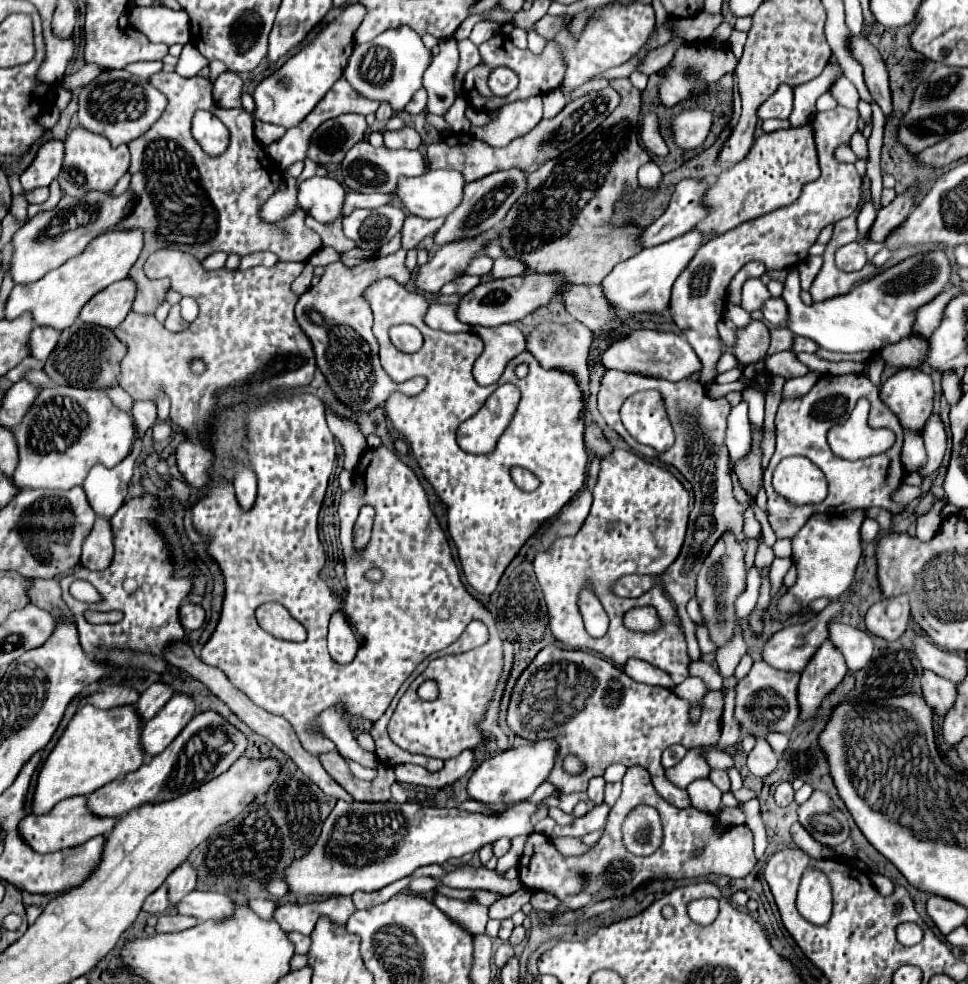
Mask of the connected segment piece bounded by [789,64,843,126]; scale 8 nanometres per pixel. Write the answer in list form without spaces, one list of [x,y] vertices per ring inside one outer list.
[[[827,64],[815,80],[795,88],[795,104],[793,104],[793,112],[789,116],[791,126],[803,126],[809,120],[813,120],[815,114],[817,114],[817,110],[815,110],[817,98],[821,94],[829,92],[831,86],[835,84],[835,80],[841,78],[841,76],[843,76],[843,70],[839,66]]]

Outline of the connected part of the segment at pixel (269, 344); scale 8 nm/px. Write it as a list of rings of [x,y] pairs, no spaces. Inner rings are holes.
[[[163,248],[163,250],[153,252],[153,254],[147,258],[147,262],[145,262],[145,274],[147,274],[147,276],[167,276],[167,278],[171,280],[171,288],[173,288],[175,292],[179,292],[181,296],[193,296],[193,298],[197,300],[197,304],[199,304],[199,316],[193,320],[193,324],[191,324],[187,330],[175,334],[175,332],[169,332],[167,328],[163,328],[163,324],[159,324],[159,322],[155,320],[155,316],[143,316],[143,314],[137,314],[137,312],[129,312],[129,316],[123,320],[123,324],[119,324],[119,326],[115,328],[115,334],[129,346],[129,352],[127,352],[125,360],[121,362],[121,380],[119,380],[119,386],[121,386],[125,392],[129,392],[129,396],[131,396],[133,400],[153,400],[155,394],[159,394],[159,392],[163,392],[163,394],[171,400],[171,422],[177,424],[177,426],[181,426],[183,432],[187,434],[187,438],[177,446],[177,454],[175,454],[175,456],[177,456],[177,468],[179,468],[181,476],[185,478],[185,482],[187,482],[189,486],[197,488],[197,490],[203,490],[203,488],[209,484],[207,466],[211,466],[213,460],[215,460],[213,450],[207,446],[207,442],[211,444],[211,438],[213,438],[213,424],[211,424],[211,420],[217,420],[217,416],[219,416],[221,412],[225,412],[227,408],[233,408],[233,406],[237,406],[237,404],[247,404],[247,402],[249,402],[251,398],[255,398],[255,396],[257,396],[257,398],[265,398],[265,396],[275,394],[275,392],[295,390],[295,388],[307,386],[307,384],[313,380],[313,374],[315,374],[315,354],[313,354],[313,348],[311,348],[309,338],[307,338],[305,332],[299,328],[299,324],[297,324],[297,320],[295,320],[295,314],[293,314],[295,304],[297,304],[297,300],[299,300],[299,294],[295,294],[295,292],[291,290],[291,284],[293,284],[293,280],[301,274],[301,270],[303,270],[303,264],[301,264],[301,262],[277,262],[277,264],[271,266],[271,268],[255,266],[255,268],[249,268],[249,270],[227,270],[227,268],[205,270],[205,268],[201,266],[201,262],[199,262],[193,254],[187,254],[187,252],[181,252],[181,250],[171,250],[171,248]],[[193,360],[205,362],[207,370],[201,372],[201,374],[195,374],[195,372],[191,370]]]

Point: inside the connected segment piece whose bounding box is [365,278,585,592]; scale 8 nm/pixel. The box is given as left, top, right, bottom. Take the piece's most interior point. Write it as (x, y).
(488, 517)

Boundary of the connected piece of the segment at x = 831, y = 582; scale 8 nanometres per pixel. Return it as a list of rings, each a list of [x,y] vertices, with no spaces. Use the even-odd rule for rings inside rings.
[[[848,510],[838,516],[813,514],[807,524],[793,536],[793,556],[797,560],[797,582],[787,588],[779,600],[779,612],[797,614],[815,598],[839,598],[855,580],[855,568],[861,558],[859,528],[865,520],[864,510]]]

